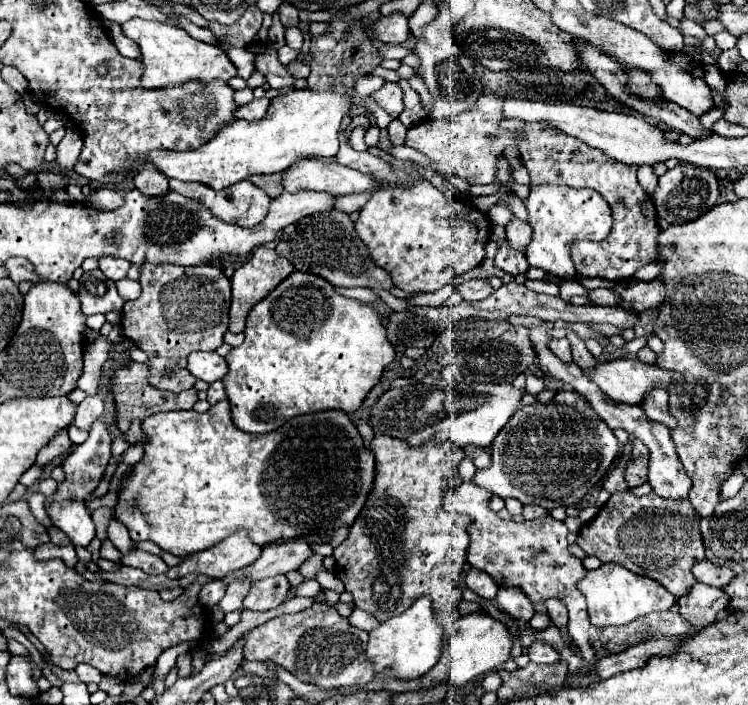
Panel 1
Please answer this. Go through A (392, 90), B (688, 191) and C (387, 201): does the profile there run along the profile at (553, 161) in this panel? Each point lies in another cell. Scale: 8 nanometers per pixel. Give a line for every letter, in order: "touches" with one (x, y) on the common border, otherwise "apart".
A: apart
B: touches (654, 207)
C: apart

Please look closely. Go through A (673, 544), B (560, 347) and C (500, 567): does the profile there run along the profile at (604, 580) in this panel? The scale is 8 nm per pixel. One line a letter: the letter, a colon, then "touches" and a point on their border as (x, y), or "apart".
A: touches (642, 576)
B: apart
C: touches (585, 600)

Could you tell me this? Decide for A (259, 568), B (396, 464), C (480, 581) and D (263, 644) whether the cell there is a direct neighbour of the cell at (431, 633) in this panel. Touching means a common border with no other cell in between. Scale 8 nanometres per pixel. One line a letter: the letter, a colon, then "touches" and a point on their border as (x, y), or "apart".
A: apart
B: touches (411, 605)
C: apart
D: touches (365, 654)

